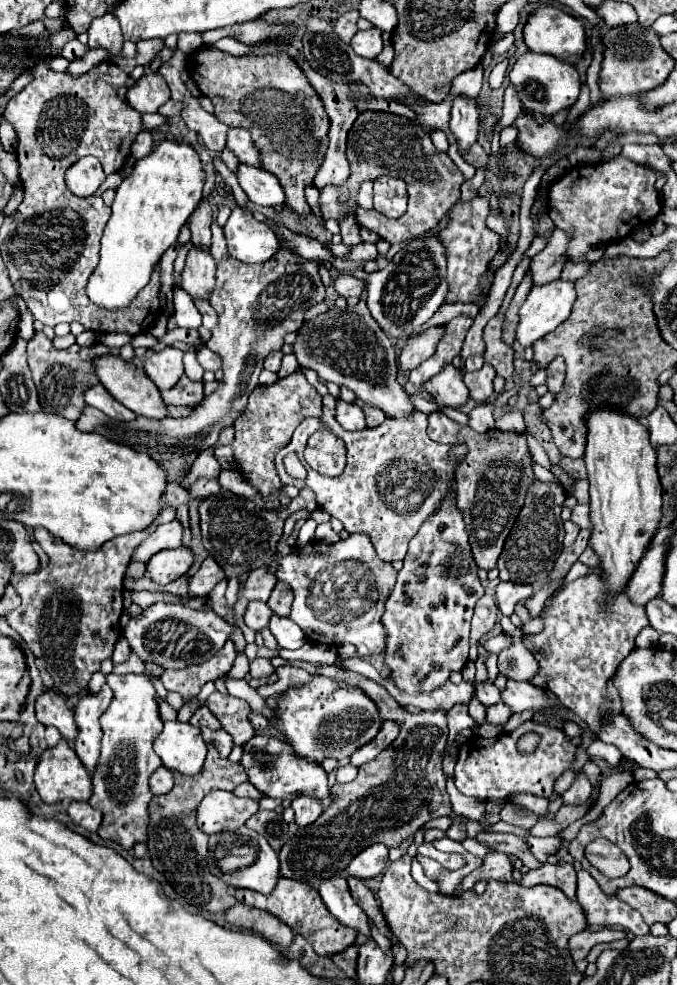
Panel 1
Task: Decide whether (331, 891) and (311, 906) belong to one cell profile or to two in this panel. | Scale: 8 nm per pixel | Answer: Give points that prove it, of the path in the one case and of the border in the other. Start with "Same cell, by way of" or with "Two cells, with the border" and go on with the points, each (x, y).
Two cells, with the border (317, 888), (322, 902), (325, 903), (325, 907), (331, 912), (331, 915), (338, 919), (345, 927), (355, 929), (358, 933)

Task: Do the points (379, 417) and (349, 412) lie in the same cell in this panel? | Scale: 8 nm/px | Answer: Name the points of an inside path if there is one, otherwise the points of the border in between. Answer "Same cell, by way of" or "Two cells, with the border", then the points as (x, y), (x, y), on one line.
Two cells, with the border (356, 402), (363, 408), (363, 411), (365, 412), (368, 427)

